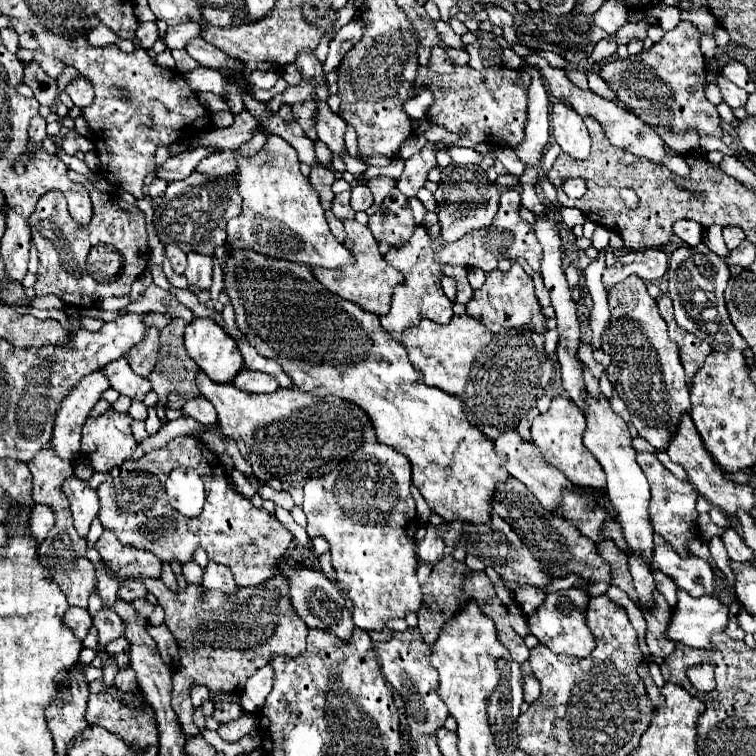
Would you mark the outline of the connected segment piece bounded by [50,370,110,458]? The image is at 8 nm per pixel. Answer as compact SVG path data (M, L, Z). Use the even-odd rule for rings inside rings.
M96 370L92 374L88 374L84 380L80 380L76 384L76 388L72 388L72 392L68 392L68 396L64 396L64 400L60 402L60 408L56 410L54 416L54 430L52 430L52 448L56 452L56 456L60 458L76 458L80 452L80 434L82 434L82 426L86 422L86 416L90 412L90 408L98 402L100 394L104 390L108 390L110 384L106 380L106 376Z

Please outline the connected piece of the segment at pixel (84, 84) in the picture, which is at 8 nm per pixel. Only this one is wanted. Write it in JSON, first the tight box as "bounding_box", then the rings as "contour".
{"bounding_box":[66,76,94,108],"contour":[[[82,76],[74,78],[68,86],[66,86],[66,94],[72,98],[72,102],[78,108],[86,108],[88,104],[92,104],[94,94],[92,94],[92,84],[88,84],[88,80],[84,80]]]}

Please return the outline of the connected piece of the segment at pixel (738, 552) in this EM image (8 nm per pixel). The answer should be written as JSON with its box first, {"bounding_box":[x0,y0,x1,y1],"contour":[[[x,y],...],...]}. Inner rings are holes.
{"bounding_box":[722,528,754,564],"contour":[[[732,528],[724,530],[722,540],[724,540],[724,546],[726,546],[728,556],[730,556],[732,560],[754,564],[754,552],[744,544],[744,540],[736,534],[736,530],[732,530]]]}

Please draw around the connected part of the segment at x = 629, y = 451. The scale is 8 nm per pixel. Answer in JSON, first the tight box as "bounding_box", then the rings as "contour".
{"bounding_box":[584,392,656,606],"contour":[[[586,392],[586,430],[584,430],[584,446],[596,456],[596,460],[602,464],[608,484],[606,494],[610,496],[612,506],[618,510],[618,524],[622,526],[622,532],[626,536],[626,542],[632,550],[630,554],[630,572],[634,578],[636,592],[640,596],[640,602],[644,606],[652,606],[652,590],[656,590],[656,584],[652,580],[652,570],[648,568],[648,560],[652,558],[652,524],[648,520],[648,504],[650,504],[650,488],[644,472],[636,464],[636,450],[632,446],[632,438],[628,432],[626,422],[612,410],[610,400],[606,396],[594,398]]]}

